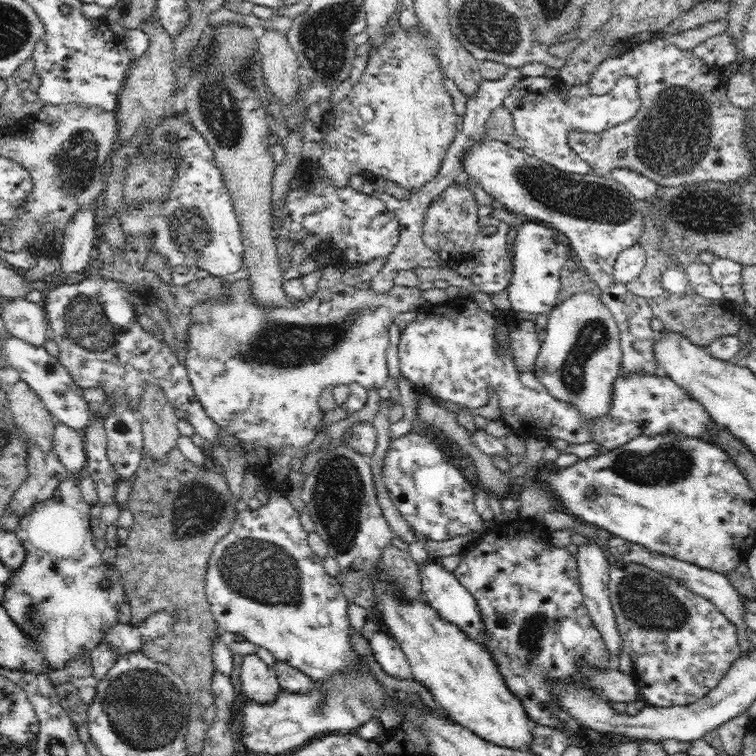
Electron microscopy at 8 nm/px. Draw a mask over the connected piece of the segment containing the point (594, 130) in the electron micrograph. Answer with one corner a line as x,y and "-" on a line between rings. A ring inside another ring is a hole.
540,76
523,77
502,106
506,106
513,117
516,136
510,140
510,145
551,164
558,171
583,175
591,168
568,145
570,132
600,134
627,122
639,112
641,99
637,81
630,76
622,76
616,86
604,95
592,95
586,85
570,87
560,78
546,79
546,76

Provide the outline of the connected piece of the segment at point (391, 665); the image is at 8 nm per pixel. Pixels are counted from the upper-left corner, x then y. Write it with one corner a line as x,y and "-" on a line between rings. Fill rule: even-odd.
383,629
369,640
374,658
383,670
400,680
412,678
411,666
401,649
401,644

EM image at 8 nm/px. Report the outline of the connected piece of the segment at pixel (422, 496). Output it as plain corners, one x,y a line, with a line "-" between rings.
410,431
390,440
384,456
381,480
401,515
414,533
426,539
450,540
455,536
484,531
484,521
474,508
475,485
462,475
430,434

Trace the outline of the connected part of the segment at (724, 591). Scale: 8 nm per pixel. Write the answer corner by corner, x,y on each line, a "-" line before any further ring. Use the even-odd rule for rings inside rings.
611,535
610,540
607,541
607,545
611,554
610,560
612,562
624,561
637,563
646,566
651,570
661,572
661,574
676,580
688,591
694,592
696,595
706,598
708,601
710,601
710,603
720,610
720,613
724,614
726,619
730,620
737,628
744,627
744,602
747,599
742,594
738,593
738,590
736,590
736,588
729,582
727,576
722,575
721,572
714,572
708,568
699,568
694,564
689,564
688,562
680,561
673,557
664,556
664,554
648,551
648,548
642,546
641,544
630,543
618,536
-
620,545
624,547
628,546
628,548
624,548
624,550
620,550
620,553
618,553
618,547
-
629,549
630,553
625,556

